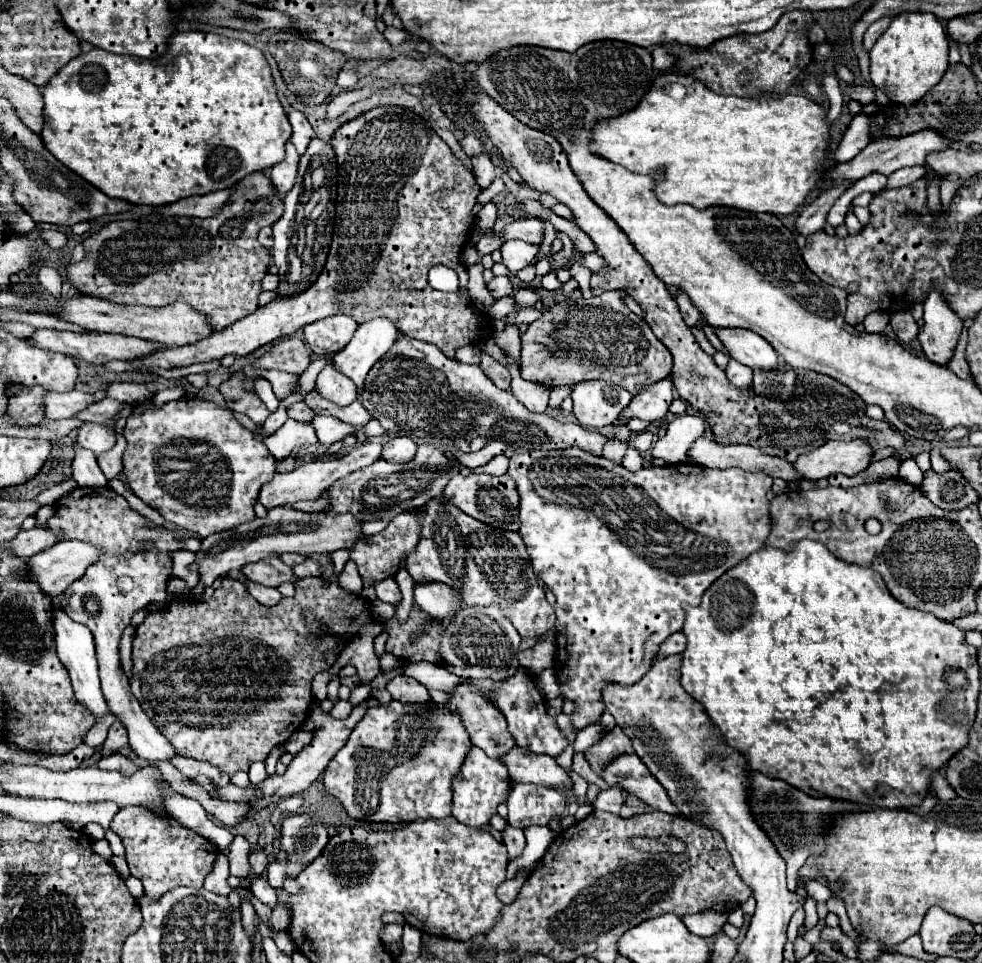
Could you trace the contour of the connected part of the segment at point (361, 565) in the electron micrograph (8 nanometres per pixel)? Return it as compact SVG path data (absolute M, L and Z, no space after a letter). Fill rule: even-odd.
M402 512L398 514L390 526L376 534L376 536L370 536L370 542L364 544L364 542L358 542L354 550L350 550L350 558L358 564L358 572L364 580L364 590L362 590L362 598L374 602L376 600L376 594L374 594L374 582L380 582L382 578L386 576L394 576L400 568L400 558L402 556L408 556L410 552L414 552L414 546L418 544L418 520L416 520L416 514L412 512Z

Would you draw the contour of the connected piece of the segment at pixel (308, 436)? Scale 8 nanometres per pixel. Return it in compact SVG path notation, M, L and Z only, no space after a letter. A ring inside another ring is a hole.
M288 420L276 434L272 436L263 437L254 433L257 440L262 440L270 454L280 462L284 458L290 456L290 452L298 446L304 446L304 444L316 444L318 442L318 436L316 436L316 430L312 426L312 422L296 422L296 420Z

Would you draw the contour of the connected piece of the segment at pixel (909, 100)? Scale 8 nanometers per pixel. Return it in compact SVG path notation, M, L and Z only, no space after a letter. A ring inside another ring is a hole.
M904 12L896 16L890 28L876 40L870 50L872 84L880 88L890 102L912 106L934 88L948 68L948 38L934 14Z

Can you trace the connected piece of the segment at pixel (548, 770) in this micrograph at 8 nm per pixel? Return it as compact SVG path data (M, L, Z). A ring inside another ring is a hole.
M514 748L500 758L500 762L510 770L510 778L516 784L540 784L548 788L568 788L572 780L564 768L560 768L554 758L546 754L534 754L530 750Z

